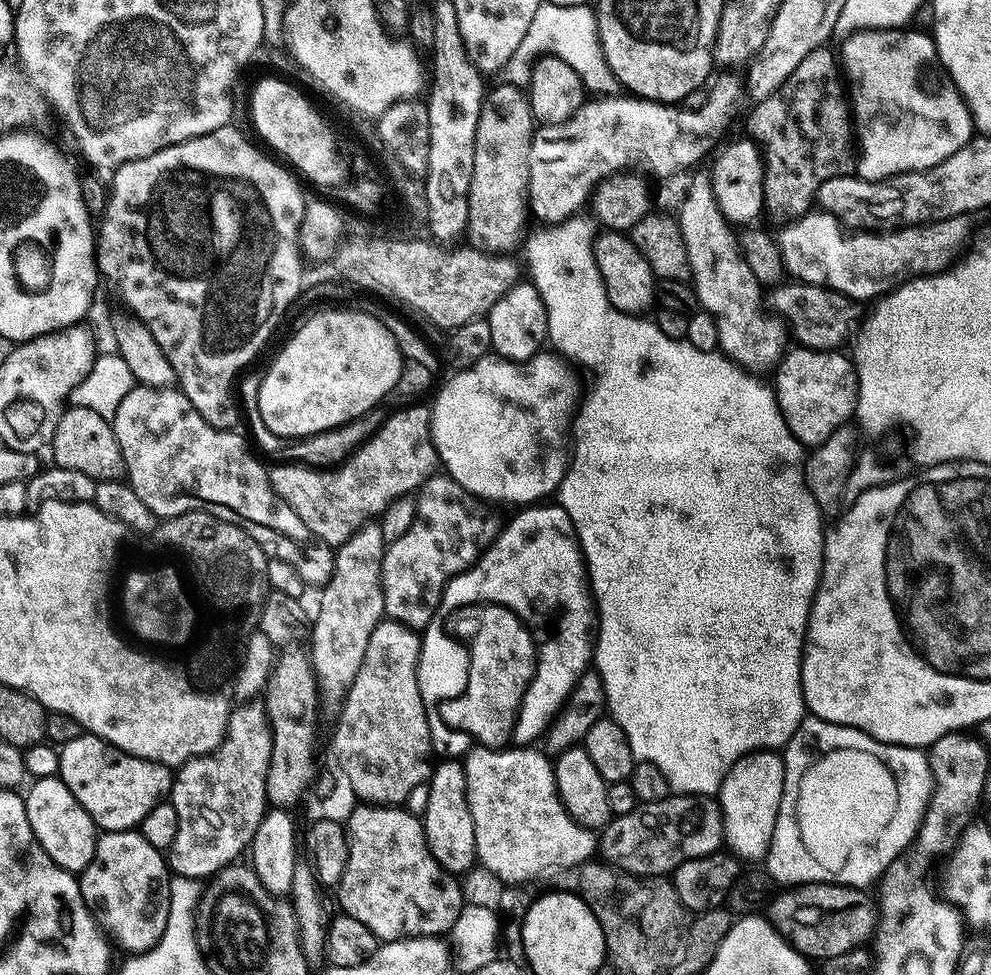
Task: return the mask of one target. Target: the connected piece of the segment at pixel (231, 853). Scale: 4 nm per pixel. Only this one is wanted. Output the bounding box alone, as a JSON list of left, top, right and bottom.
[166,712,272,881]

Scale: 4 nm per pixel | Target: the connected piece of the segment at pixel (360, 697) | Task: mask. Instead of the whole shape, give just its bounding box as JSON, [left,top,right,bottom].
[332,619,433,806]

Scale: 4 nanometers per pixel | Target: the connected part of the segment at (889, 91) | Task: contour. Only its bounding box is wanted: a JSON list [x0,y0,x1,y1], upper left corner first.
[838,27,974,181]

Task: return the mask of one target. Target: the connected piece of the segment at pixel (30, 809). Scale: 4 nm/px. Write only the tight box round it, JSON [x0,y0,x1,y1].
[23,775,98,874]

